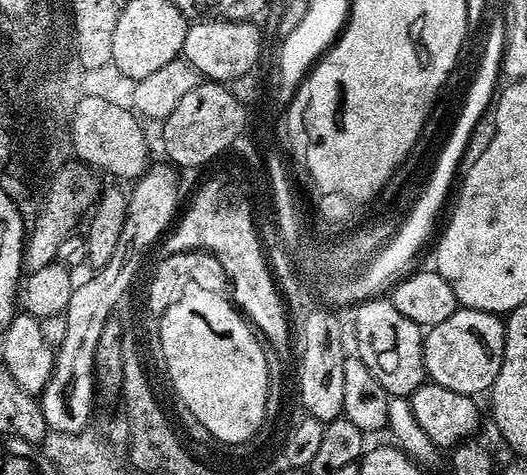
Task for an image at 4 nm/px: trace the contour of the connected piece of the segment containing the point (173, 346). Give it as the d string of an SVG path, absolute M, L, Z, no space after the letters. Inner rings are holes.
M190 287L168 309L160 312L158 331L164 360L168 362L168 370L173 372L185 402L212 428L218 441L224 445L248 444L264 423L271 371L265 360L266 348L245 316L222 292Z

